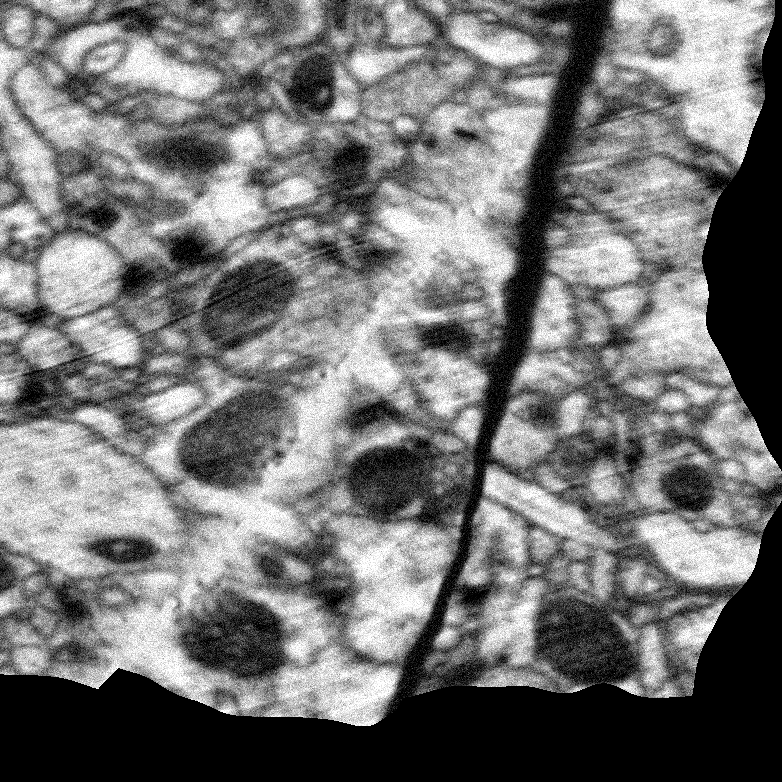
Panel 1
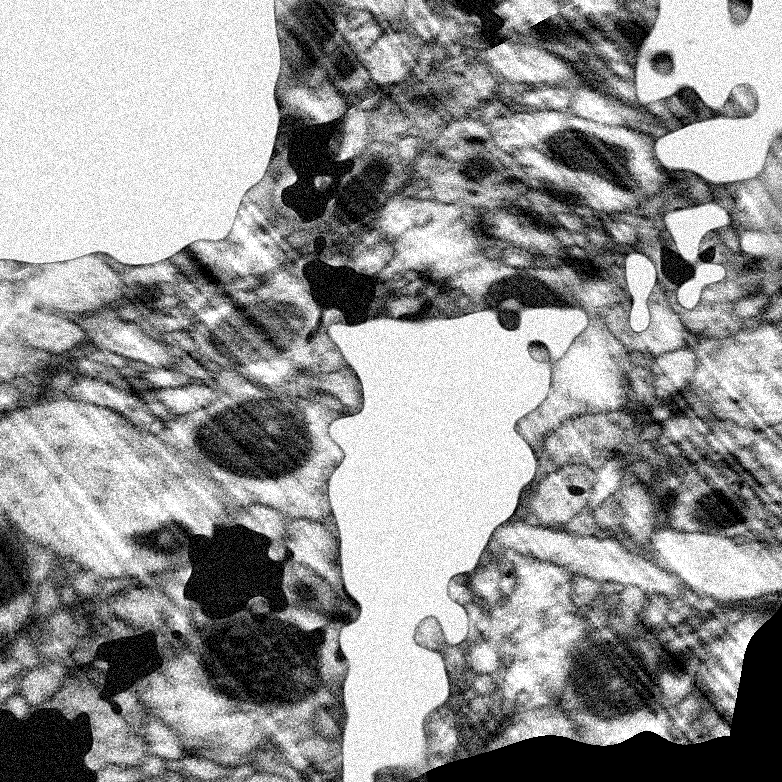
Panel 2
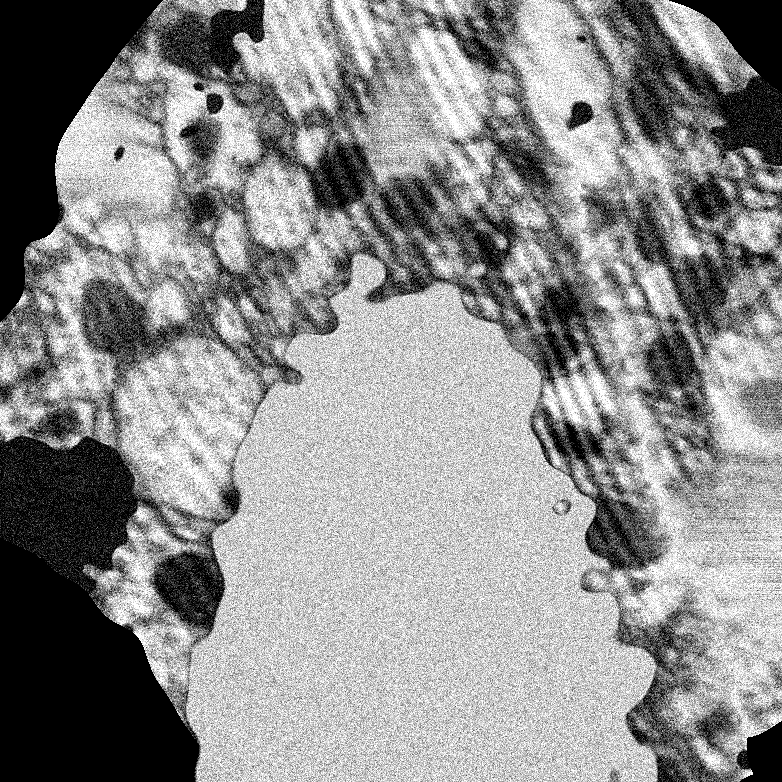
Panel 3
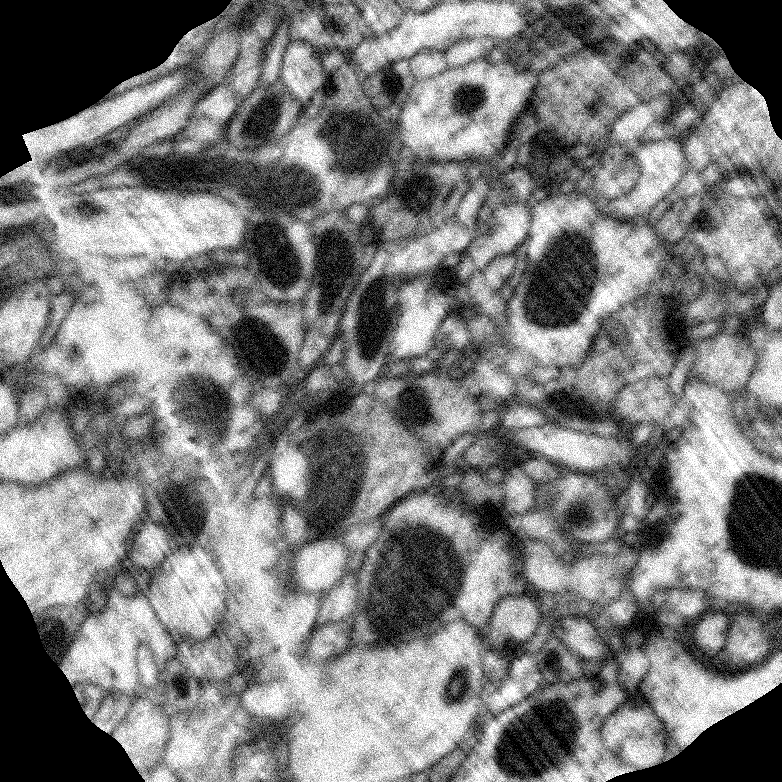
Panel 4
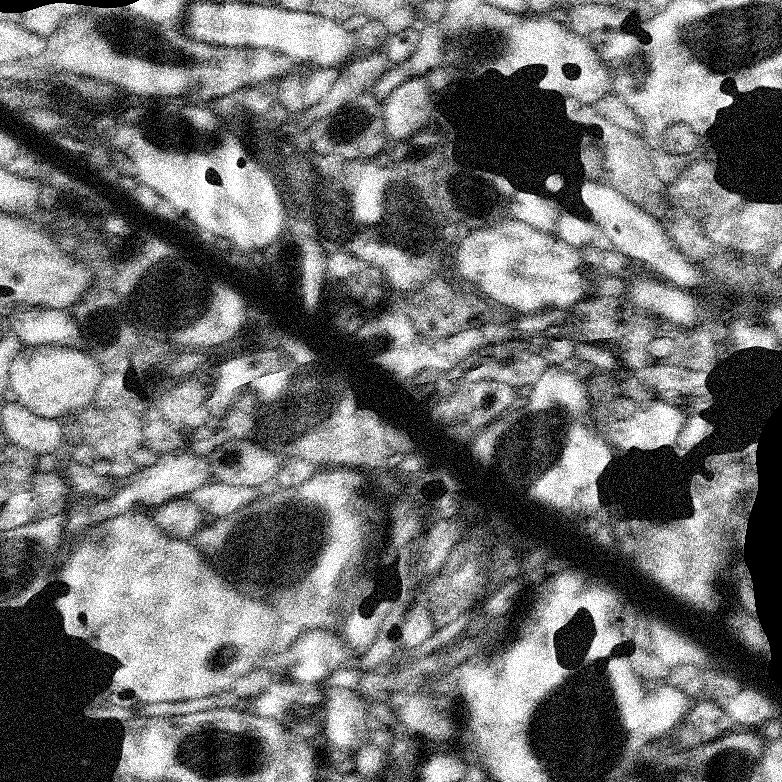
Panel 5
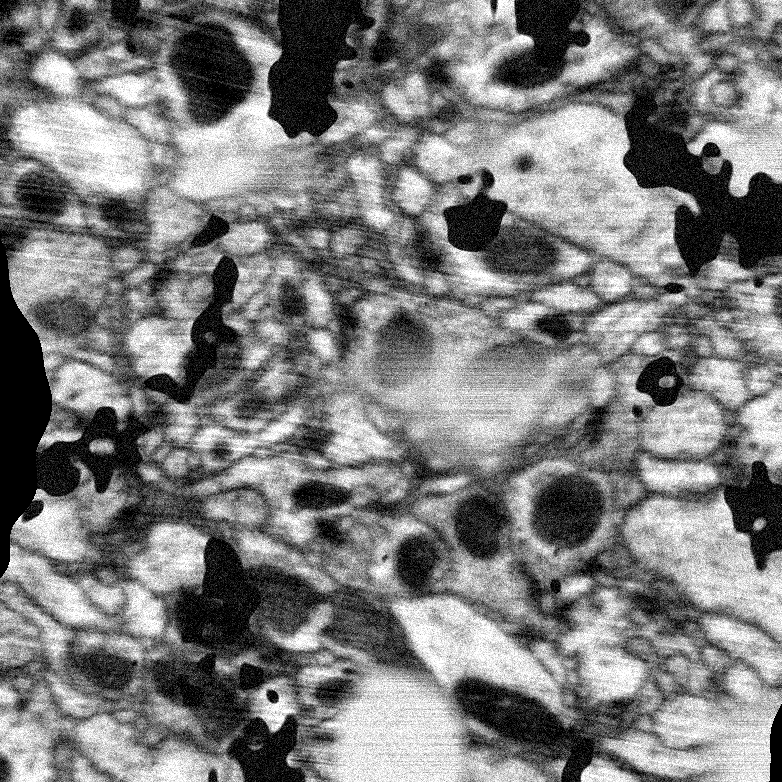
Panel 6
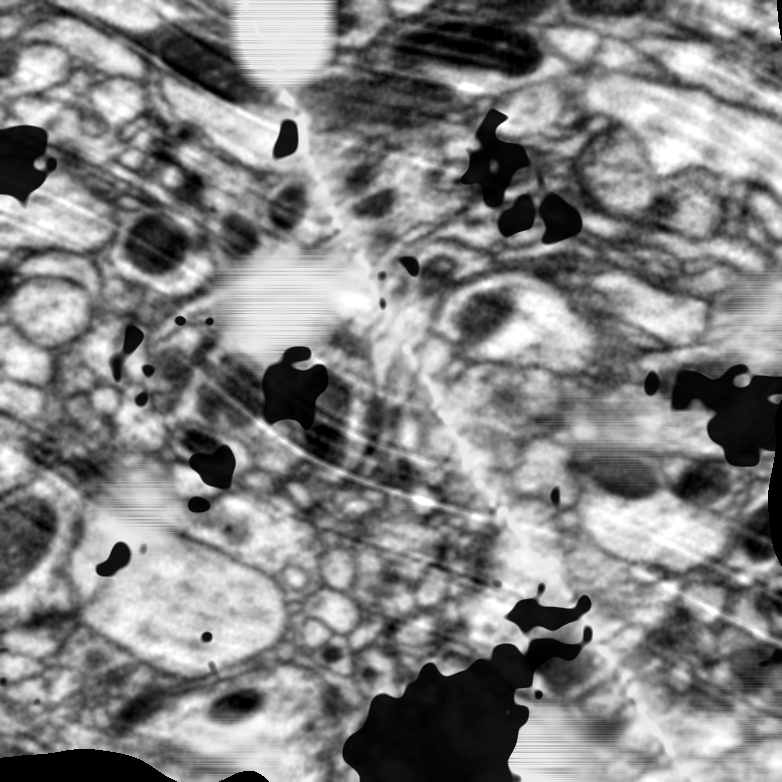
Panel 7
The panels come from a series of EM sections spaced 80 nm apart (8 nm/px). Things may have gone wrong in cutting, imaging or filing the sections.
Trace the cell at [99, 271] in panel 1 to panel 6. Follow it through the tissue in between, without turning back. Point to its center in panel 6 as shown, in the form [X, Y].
[686, 424]

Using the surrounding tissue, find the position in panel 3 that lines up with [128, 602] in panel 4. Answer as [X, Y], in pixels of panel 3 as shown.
[251, 130]

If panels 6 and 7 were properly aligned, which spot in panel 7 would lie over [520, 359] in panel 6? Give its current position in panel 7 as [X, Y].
[220, 410]

